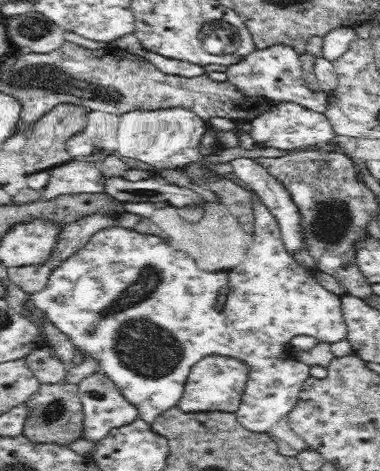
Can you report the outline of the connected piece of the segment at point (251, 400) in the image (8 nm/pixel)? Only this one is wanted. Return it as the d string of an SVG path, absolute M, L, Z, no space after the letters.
M272 224L270 282L266 282L266 292L262 292L260 308L264 318L252 316L248 332L240 332L240 322L234 322L234 316L230 318L226 312L218 312L216 308L220 288L228 282L228 271L204 270L198 268L195 260L185 252L173 250L162 234L139 234L114 225L96 232L82 249L55 266L49 272L43 294L31 299L34 306L69 337L77 350L100 361L101 372L116 383L126 400L138 409L139 418L149 425L158 415L177 406L190 369L196 361L208 355L222 355L238 358L250 367L248 382L239 409L235 412L237 421L252 432L267 433L271 426L294 410L305 380L311 377L310 365L289 358L290 340L302 334L326 340L327 343L346 338L347 326L341 312L341 297L322 287L313 273L296 263L292 254L286 251L280 227Z

